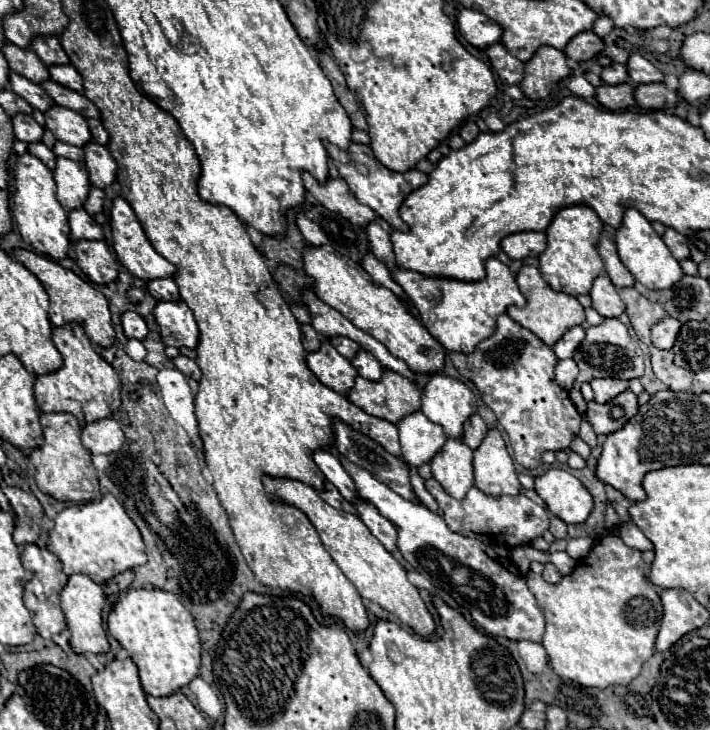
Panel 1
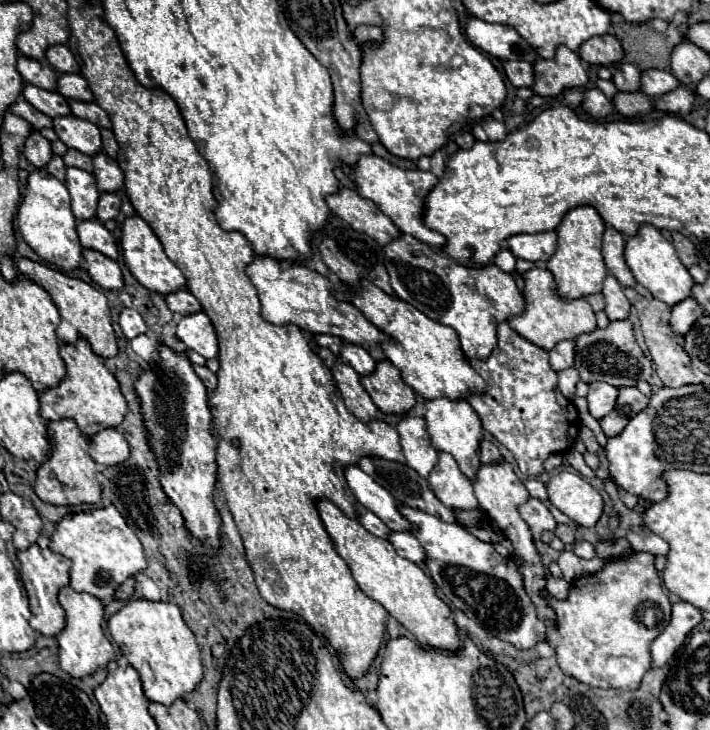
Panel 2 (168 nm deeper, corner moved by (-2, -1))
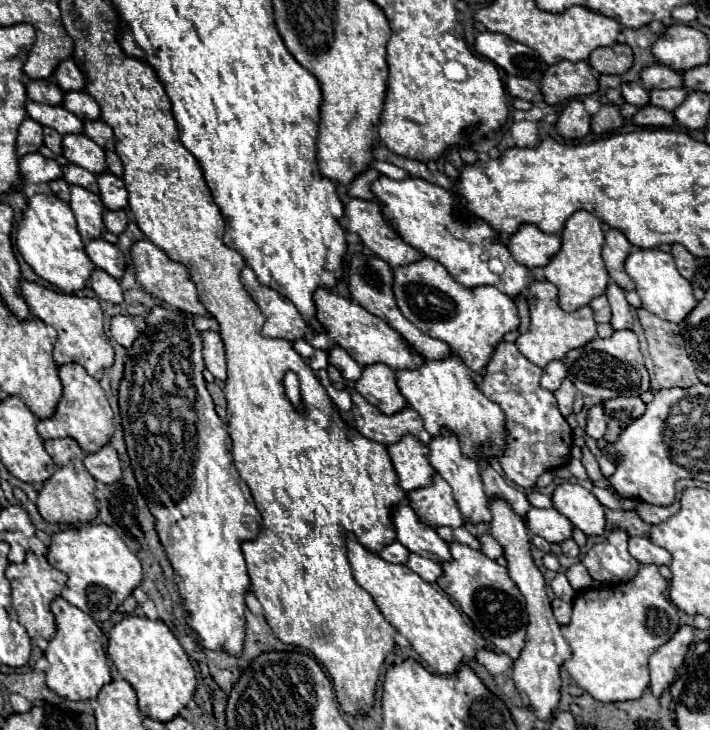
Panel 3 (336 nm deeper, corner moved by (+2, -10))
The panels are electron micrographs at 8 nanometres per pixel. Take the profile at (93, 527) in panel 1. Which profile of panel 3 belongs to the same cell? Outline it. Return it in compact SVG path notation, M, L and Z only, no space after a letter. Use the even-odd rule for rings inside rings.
M80 524L56 532L48 548L48 562L68 576L62 598L80 608L96 622L104 622L116 612L118 604L142 582L142 566L118 532L108 524Z

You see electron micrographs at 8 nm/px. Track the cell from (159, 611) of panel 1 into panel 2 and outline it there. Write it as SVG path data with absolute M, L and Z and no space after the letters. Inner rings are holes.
M146 599L130 601L108 619L108 631L128 663L138 671L144 695L150 701L172 705L184 693L194 691L194 687L200 683L200 649L194 633L182 619L182 611L174 603Z

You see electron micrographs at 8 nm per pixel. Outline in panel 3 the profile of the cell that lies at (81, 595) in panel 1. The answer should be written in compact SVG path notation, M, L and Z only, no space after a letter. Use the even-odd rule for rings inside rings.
M56 598L50 608L56 616L56 636L50 640L44 652L44 656L52 664L46 672L48 688L70 700L96 698L100 688L112 680L108 656L104 652L104 634L100 626L88 614L68 604L64 598Z

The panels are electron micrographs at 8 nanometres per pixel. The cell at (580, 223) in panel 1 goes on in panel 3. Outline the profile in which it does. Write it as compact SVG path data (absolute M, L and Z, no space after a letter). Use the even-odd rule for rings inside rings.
M578 210L568 218L560 238L562 238L562 248L552 258L552 262L544 268L544 276L548 282L556 284L560 308L566 312L574 312L574 310L590 304L592 298L602 296L606 292L606 286L610 280L606 266L602 262L602 256L600 256L600 250L604 244L602 222L594 214L590 214L586 210Z

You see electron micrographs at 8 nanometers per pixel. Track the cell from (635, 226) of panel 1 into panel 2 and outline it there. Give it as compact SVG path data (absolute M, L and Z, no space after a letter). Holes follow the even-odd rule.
M642 225L636 237L630 237L626 241L626 263L630 267L630 271L634 273L636 281L642 283L654 299L666 303L666 305L676 305L680 301L684 301L686 297L692 295L692 287L694 287L694 279L690 277L688 269L680 263L676 249L670 241L664 239L664 235L652 227L652 225Z

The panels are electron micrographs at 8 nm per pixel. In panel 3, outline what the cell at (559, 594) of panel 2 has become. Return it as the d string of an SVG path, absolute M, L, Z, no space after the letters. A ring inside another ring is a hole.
M554 598L552 600L552 610L554 610L554 616L560 624L568 624L570 622L570 614L572 614L572 606L566 604L564 600L560 598Z

